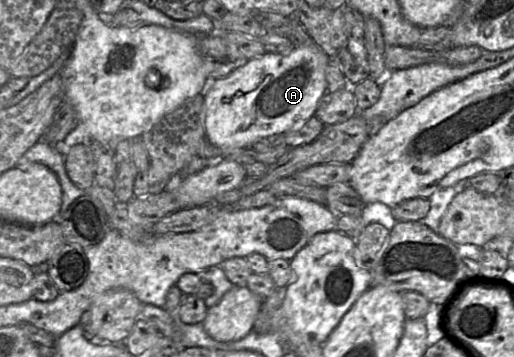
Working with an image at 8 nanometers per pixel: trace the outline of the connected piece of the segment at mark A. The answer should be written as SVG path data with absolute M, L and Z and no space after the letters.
M315 43L295 47L290 53L282 55L267 53L237 64L227 76L211 80L201 94L205 104L205 137L219 148L250 148L263 138L283 134L315 116L321 98L327 93L325 77L330 58Z

